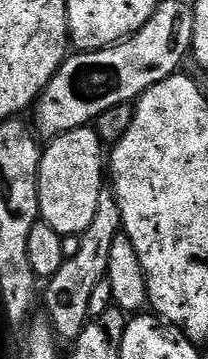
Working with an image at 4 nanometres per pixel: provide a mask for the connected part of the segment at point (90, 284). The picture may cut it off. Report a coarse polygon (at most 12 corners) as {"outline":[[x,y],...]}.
{"outline":[[101,190],[75,256],[47,282],[53,332],[74,341],[90,296],[106,276],[121,213]]}

